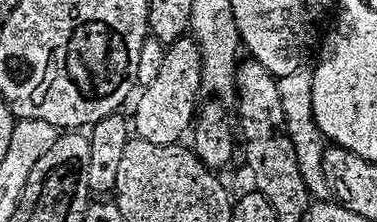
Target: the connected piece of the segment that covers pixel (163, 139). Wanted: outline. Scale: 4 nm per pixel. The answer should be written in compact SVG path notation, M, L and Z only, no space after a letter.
M193 37L178 38L166 46L164 64L152 84L141 87L142 95L134 106L132 130L135 135L148 144L172 146L179 141L182 133L191 129L196 117L196 107L199 105L200 91L202 90L202 57L200 48L195 44Z

